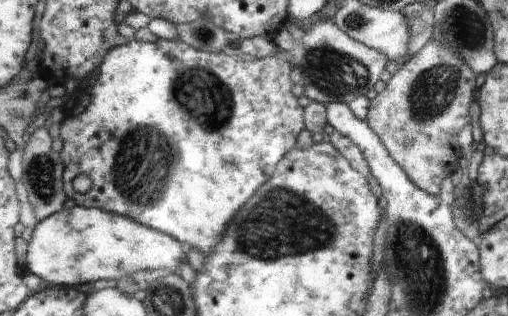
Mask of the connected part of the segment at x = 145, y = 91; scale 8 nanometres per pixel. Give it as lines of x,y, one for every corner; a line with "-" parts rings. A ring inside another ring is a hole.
159,38
157,42
141,42
131,39
125,44
119,44
114,51
110,50
110,55
105,56
106,63
98,67
94,83
90,85
88,93
80,97
74,109
65,112
60,123
58,148
64,166
64,193
68,199
74,199
76,206
98,208
126,216
139,224
171,235
188,248
198,249
205,256
209,256
215,250
214,247
223,241
227,233
226,229
229,229
229,224
242,205
248,202
254,193
257,193
260,185
273,177
278,163
290,150
298,147
298,139
306,135
306,107
302,107
302,99
299,99
298,91
294,91
294,87
298,87
298,83
294,83
294,62
290,57
280,59
275,53
263,58
239,53
214,54
194,49
180,39
163,40
162,38
-
77,175
87,175
92,180
92,186
86,193
81,194
73,189
72,180

